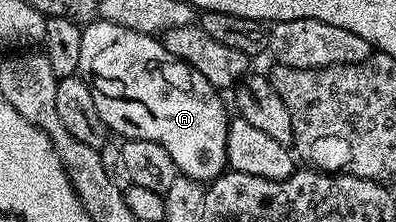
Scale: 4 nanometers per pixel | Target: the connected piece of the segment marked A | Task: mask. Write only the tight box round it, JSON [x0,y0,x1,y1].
[78,18,231,182]

